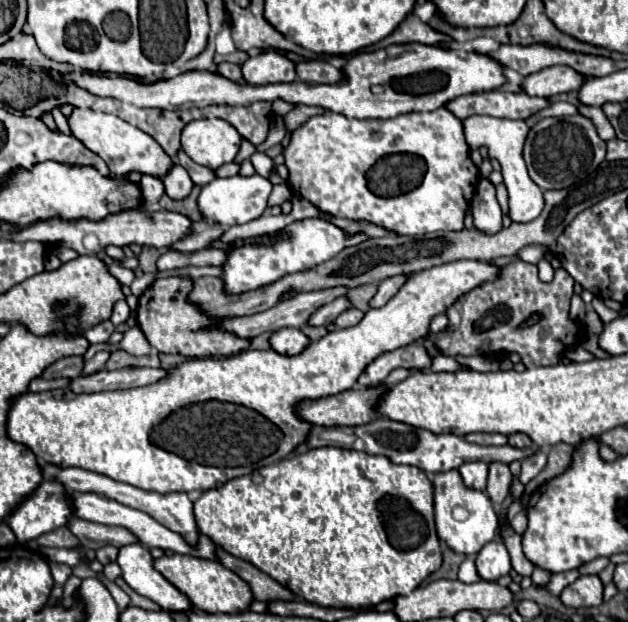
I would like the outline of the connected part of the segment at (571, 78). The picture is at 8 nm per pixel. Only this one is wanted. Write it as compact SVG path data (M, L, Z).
M550 66L544 68L536 74L526 76L520 82L522 92L526 92L528 96L554 96L554 94L562 94L562 92L570 92L570 90L578 90L584 82L584 76L578 74L576 70L568 68L568 66Z

